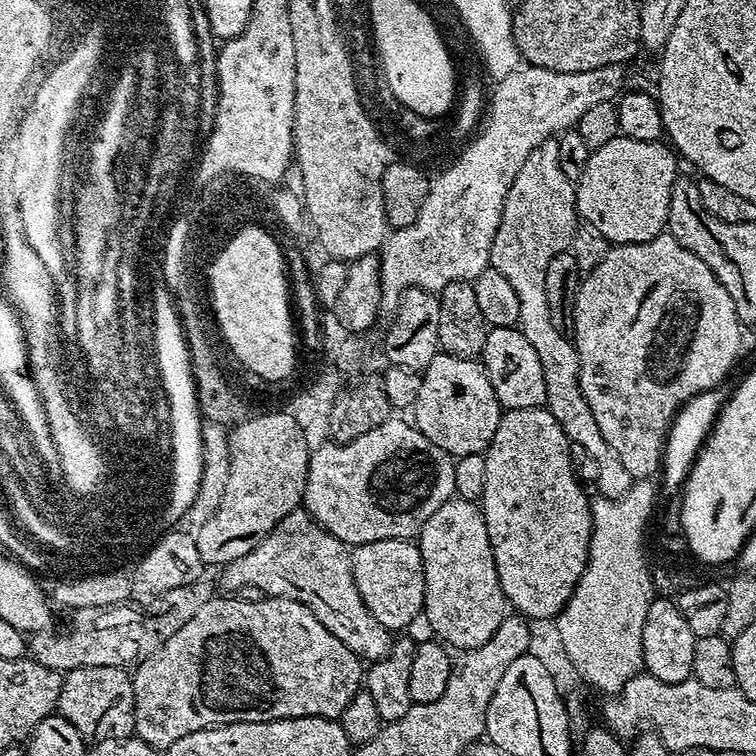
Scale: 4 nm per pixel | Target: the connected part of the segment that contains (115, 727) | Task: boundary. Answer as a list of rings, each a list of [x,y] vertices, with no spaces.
[[[86,666],[63,673],[64,681],[56,703],[58,714],[82,734],[85,745],[107,740],[126,740],[135,733],[134,686],[125,669],[114,666]]]

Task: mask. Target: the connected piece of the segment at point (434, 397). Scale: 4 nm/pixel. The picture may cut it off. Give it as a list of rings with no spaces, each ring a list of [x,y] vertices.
[[[440,352],[424,368],[415,412],[414,423],[418,431],[454,458],[487,452],[502,415],[494,386],[490,386],[483,363],[479,359],[458,358],[448,352]]]

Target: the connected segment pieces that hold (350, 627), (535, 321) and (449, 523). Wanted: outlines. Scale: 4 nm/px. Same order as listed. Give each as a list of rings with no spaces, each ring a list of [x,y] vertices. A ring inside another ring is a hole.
[[[303,507],[296,508],[242,558],[219,569],[220,584],[225,593],[239,594],[242,586],[258,586],[265,597],[281,596],[302,602],[342,642],[364,662],[375,662],[387,655],[394,643],[393,633],[362,602],[354,586],[354,570],[349,545],[327,532]]]
[[[546,140],[532,151],[526,162],[522,162],[522,170],[518,170],[506,194],[502,218],[498,222],[498,234],[494,234],[488,262],[491,271],[502,274],[502,278],[510,282],[514,294],[518,294],[518,327],[542,361],[548,412],[554,414],[558,426],[562,426],[569,441],[581,445],[586,450],[589,461],[596,463],[599,495],[617,500],[622,494],[626,494],[626,490],[630,490],[634,478],[630,470],[622,466],[618,454],[614,454],[610,447],[610,442],[602,438],[602,430],[598,430],[598,422],[594,422],[594,414],[590,414],[590,406],[586,406],[586,398],[582,398],[580,359],[576,353],[576,345],[567,335],[564,337],[560,333],[560,328],[556,325],[557,317],[548,301],[546,266],[550,266],[550,258],[554,258],[554,254],[571,249],[577,223],[575,183],[566,178],[558,162],[556,140]]]
[[[459,498],[447,500],[431,518],[426,518],[418,543],[424,571],[422,616],[437,632],[433,633],[456,650],[477,648],[482,642],[490,642],[504,617],[509,615],[510,605],[498,582],[494,550],[490,550],[490,534],[486,534],[479,503]]]

